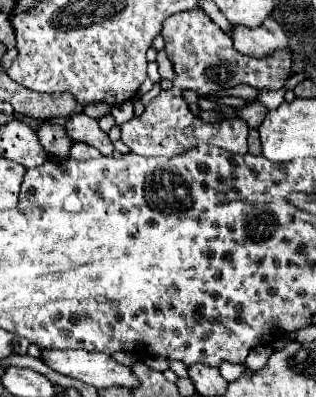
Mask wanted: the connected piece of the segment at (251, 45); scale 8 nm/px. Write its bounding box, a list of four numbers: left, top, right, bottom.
[232,18,288,58]

